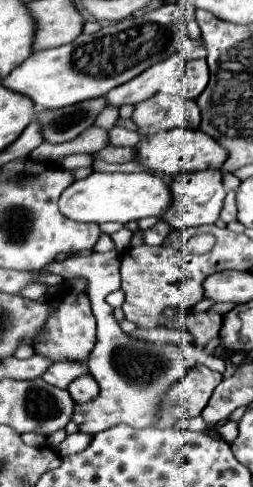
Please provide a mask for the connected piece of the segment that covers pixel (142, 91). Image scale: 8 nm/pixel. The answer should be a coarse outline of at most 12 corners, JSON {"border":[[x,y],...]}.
{"border":[[173,55],[135,79],[111,89],[107,105],[137,105],[159,85],[181,73],[183,59]]}

